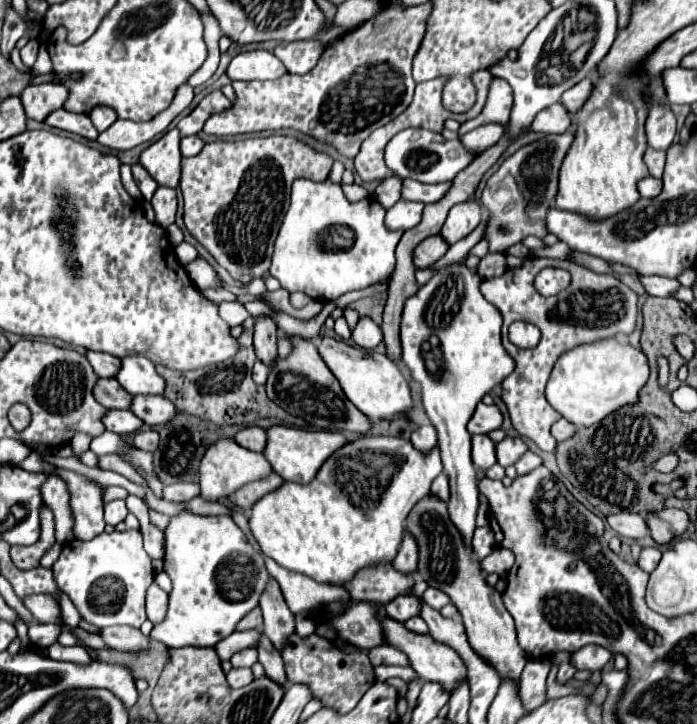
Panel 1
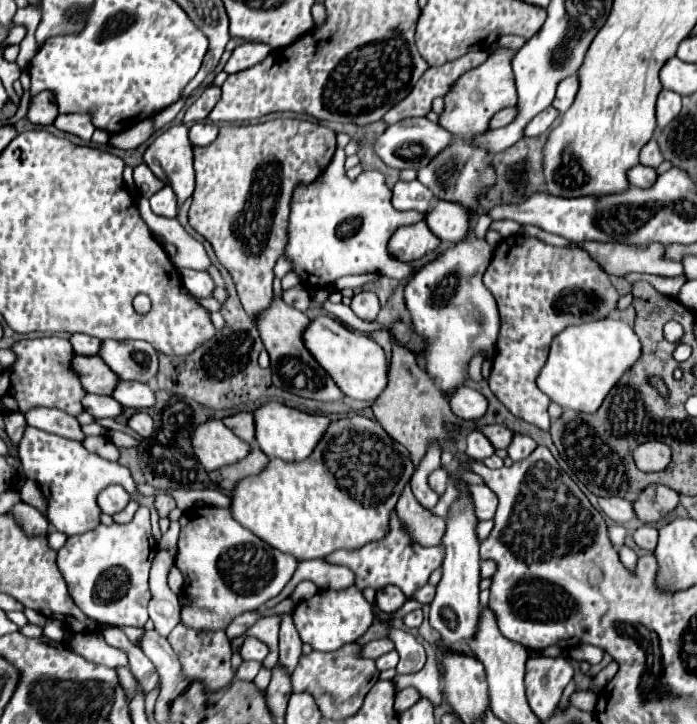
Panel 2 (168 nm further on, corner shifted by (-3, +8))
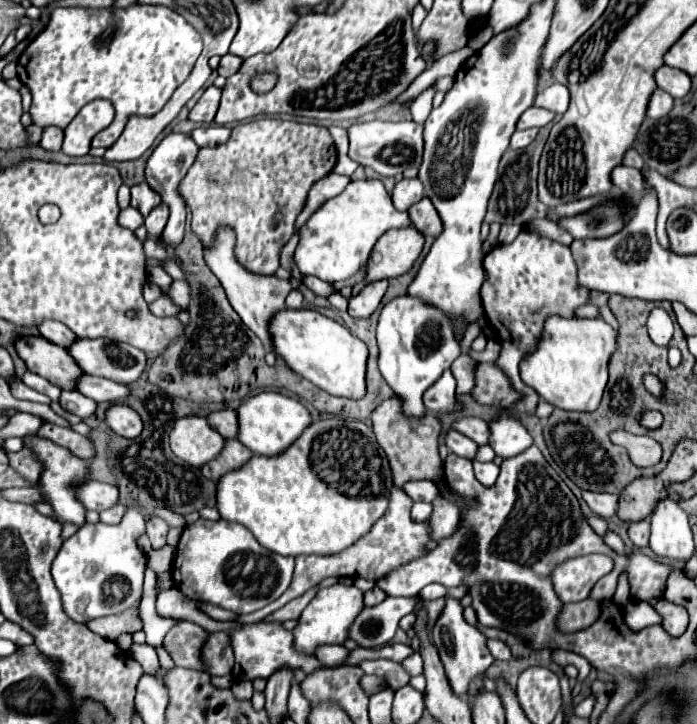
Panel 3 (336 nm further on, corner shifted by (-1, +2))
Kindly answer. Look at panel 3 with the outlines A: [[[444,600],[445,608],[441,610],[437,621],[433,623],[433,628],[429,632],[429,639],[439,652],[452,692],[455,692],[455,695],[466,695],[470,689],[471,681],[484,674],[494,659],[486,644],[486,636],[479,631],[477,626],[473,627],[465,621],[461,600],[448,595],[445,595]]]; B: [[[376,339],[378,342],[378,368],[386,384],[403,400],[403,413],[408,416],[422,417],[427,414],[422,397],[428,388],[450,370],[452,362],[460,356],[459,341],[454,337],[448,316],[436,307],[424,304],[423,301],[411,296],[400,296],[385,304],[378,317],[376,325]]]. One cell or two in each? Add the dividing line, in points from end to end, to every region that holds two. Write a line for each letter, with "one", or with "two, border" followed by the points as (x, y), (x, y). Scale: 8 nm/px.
A: one
B: one

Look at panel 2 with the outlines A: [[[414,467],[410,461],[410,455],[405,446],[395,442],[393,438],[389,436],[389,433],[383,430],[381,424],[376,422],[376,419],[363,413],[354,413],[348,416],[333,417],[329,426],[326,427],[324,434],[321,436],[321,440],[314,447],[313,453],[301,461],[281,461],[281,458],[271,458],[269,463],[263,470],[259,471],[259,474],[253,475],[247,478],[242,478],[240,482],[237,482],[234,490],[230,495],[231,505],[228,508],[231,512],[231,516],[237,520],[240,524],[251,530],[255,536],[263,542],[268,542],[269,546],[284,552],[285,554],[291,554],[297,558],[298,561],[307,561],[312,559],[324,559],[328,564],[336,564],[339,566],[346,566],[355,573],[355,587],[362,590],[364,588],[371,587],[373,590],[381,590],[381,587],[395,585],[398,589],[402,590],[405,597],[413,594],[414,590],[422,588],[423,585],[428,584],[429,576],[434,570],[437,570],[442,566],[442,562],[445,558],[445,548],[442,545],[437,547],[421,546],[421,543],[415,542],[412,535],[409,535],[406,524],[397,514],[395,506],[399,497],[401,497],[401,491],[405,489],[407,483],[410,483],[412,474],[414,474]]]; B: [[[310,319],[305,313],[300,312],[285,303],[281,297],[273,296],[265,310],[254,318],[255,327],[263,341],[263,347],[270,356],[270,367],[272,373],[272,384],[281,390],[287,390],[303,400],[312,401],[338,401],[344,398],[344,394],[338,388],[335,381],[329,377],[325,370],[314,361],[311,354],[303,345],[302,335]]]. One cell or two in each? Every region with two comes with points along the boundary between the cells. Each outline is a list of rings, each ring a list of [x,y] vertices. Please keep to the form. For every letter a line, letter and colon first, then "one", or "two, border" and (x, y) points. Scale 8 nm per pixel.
A: two, border (394, 508), (389, 514), (388, 529), (383, 537), (356, 548), (335, 549), (324, 559)
B: one

